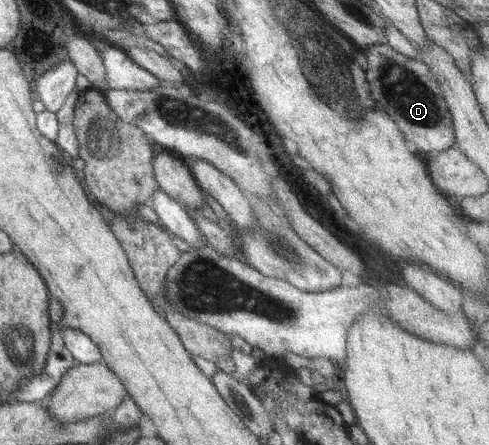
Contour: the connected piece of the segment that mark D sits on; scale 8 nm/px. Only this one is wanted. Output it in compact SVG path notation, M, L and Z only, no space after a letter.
M387 42L361 49L367 60L365 78L370 83L372 97L398 125L407 140L414 142L419 152L434 154L450 149L456 142L452 113L443 97L440 85L430 67L420 59L408 58Z

